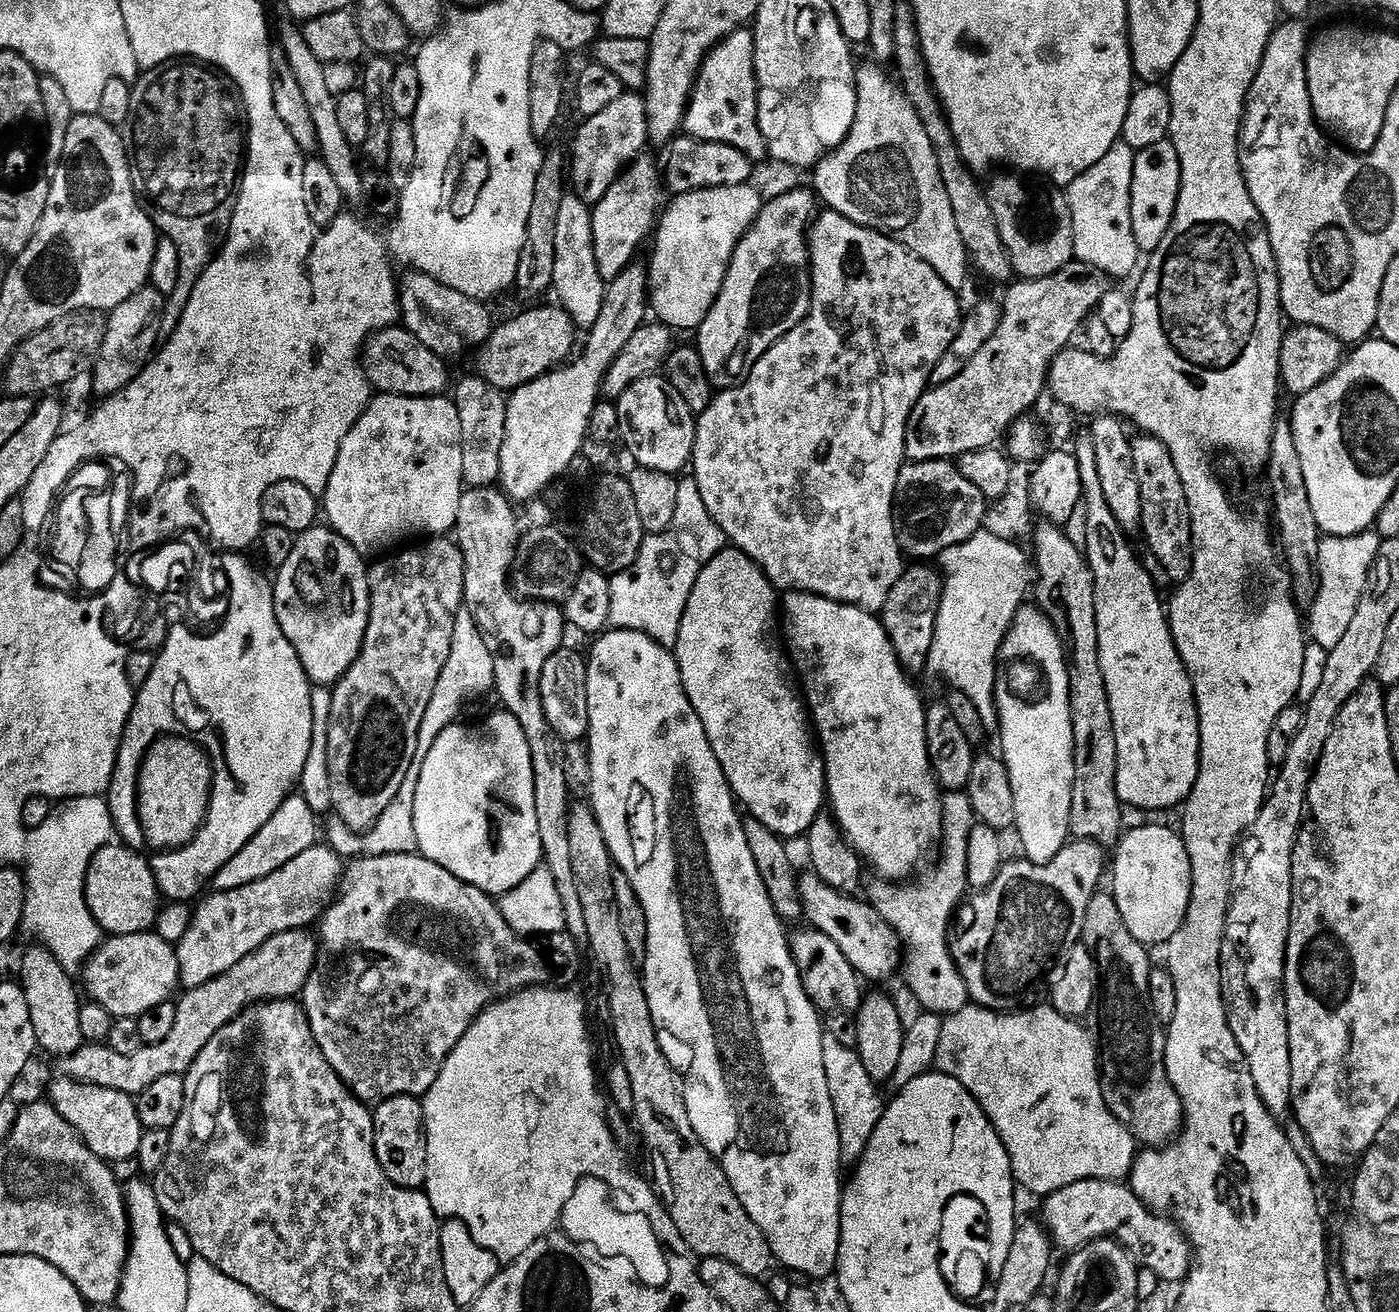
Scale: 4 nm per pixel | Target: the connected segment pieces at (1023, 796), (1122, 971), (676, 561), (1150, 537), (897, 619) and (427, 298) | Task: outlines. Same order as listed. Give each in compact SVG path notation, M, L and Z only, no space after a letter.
M1021 607L1012 628L1002 642L999 665L996 670L996 715L999 717L1000 744L1004 747L1002 759L1008 768L1010 786L1013 787L1016 811L1015 834L1020 835L1027 863L1049 864L1069 843L1072 830L1072 791L1076 769L1074 726L1070 706L1070 678L1064 646L1056 628L1039 607Z
M1106 890L1097 891L1096 895L1092 897L1090 907L1086 910L1086 922L1084 923L1084 934L1082 937L1083 943L1088 946L1092 944L1100 944L1094 948L1094 955L1096 963L1100 965L1100 974L1102 977L1102 1004L1104 1000L1104 1009L1100 1012L1100 1036L1098 1035L1098 1055L1100 1058L1100 1085L1102 1086L1102 1094L1104 1095L1105 1106L1112 1111L1114 1118L1118 1118L1118 1122L1122 1122L1122 1126L1126 1126L1126 1130L1132 1137L1135 1138L1137 1145L1143 1146L1145 1149L1149 1148L1164 1148L1173 1143L1179 1137L1184 1126L1184 1107L1178 1098L1178 1094L1174 1090L1174 1086L1168 1077L1166 1070L1166 1062L1164 1061L1164 1037L1166 1035L1165 1029L1162 1027L1159 1020L1152 1012L1152 1004L1148 1000L1148 983L1150 982L1150 974L1154 971L1154 964L1148 961L1149 949L1145 945L1140 944L1135 940L1134 936L1130 934L1126 923L1123 922L1122 914L1118 910L1118 902L1115 901L1113 893Z
M687 479L678 483L674 522L667 532L645 535L636 561L611 577L611 627L626 632L647 632L650 638L665 646L675 645L678 639L682 614L698 574L726 547L724 531L712 521L695 479Z
M1147 434L1132 440L1134 470L1142 498L1142 537L1148 543L1160 568L1179 586L1192 573L1192 515L1190 502L1186 502L1186 490L1182 478L1178 478L1178 466L1170 458L1170 450L1158 438Z
M932 566L905 567L904 572L894 582L894 590L886 598L882 609L884 629L900 659L900 665L909 677L916 678L920 671L928 667L928 655L934 642L935 624L938 622L940 599L944 593L944 581L941 573Z
M413 275L413 280L403 281L402 295L400 297L400 315L402 317L403 327L407 328L422 346L426 346L435 356L449 358L448 356L460 356L463 352L479 349L490 338L494 327L494 319L487 312L485 305L479 300L470 298L466 294L458 294L458 290L447 288L445 284L439 284L426 275Z

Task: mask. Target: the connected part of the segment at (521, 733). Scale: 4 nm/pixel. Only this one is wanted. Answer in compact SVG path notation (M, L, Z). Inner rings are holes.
M506 710L499 711L493 716L486 717L477 728L463 728L459 722L441 727L439 729L440 737L429 748L427 745L422 756L422 763L418 768L418 775L414 780L416 797L414 798L413 820L414 830L417 832L419 855L442 866L447 872L457 876L463 884L472 884L475 888L480 888L489 894L505 894L514 891L524 880L530 878L532 872L541 867L544 859L542 834L538 832L538 806L534 806L534 762L530 754L528 735L526 730L522 730L522 722L518 722L518 718L514 718L514 714L510 714Z

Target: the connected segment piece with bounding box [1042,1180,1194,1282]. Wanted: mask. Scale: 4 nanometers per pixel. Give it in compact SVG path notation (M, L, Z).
M1083 1180L1051 1193L1044 1204L1042 1223L1055 1247L1064 1254L1085 1248L1092 1240L1113 1239L1128 1249L1140 1268L1149 1268L1161 1282L1188 1279L1194 1253L1180 1225L1148 1208L1127 1183L1115 1180Z

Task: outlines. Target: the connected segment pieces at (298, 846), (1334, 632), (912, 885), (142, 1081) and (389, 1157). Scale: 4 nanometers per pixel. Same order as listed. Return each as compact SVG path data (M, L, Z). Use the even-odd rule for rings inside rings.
M299 794L287 796L282 806L278 806L278 810L270 818L270 822L266 822L266 826L262 826L262 830L258 830L258 834L251 842L226 866L222 866L222 870L218 870L218 874L214 877L215 891L229 892L235 888L258 882L274 874L282 866L286 866L286 862L298 858L298 854L317 847L316 820L318 820L318 813L310 810L304 796Z
M1369 530L1357 536L1324 536L1318 546L1318 587L1316 601L1306 616L1306 628L1310 640L1323 650L1331 650L1342 642L1350 622L1358 610L1358 602L1365 594L1380 556L1382 537L1379 532Z
M945 791L940 809L944 823L944 857L920 881L905 883L908 892L884 892L884 896L880 896L880 904L888 904L888 908L879 908L876 912L888 927L896 931L906 949L902 956L904 981L914 990L915 997L919 999L925 1012L947 1018L968 1007L970 1003L966 982L952 957L950 925L953 923L954 913L965 899L964 892L969 891L968 843L978 817L972 810L967 791Z
M304 930L278 934L266 941L257 952L251 952L249 956L242 958L242 962L235 964L218 979L198 988L187 989L183 993L185 996L181 995L176 1004L174 1030L166 1034L162 1043L146 1046L138 1050L138 1054L129 1056L110 1050L107 1043L85 1043L83 1048L59 1061L60 1068L64 1071L61 1073L69 1080L106 1086L133 1098L154 1086L158 1078L187 1073L198 1054L202 1054L206 1042L210 1042L210 1038L214 1038L218 1030L235 1020L245 1008L269 998L286 1000L303 993L304 984L314 968L312 963L316 960L316 948L318 952L317 941L313 937L312 941L308 934Z
M395 1096L375 1105L372 1121L376 1127L376 1157L390 1182L394 1182L399 1188L423 1189L428 1145L423 1103L414 1096Z

